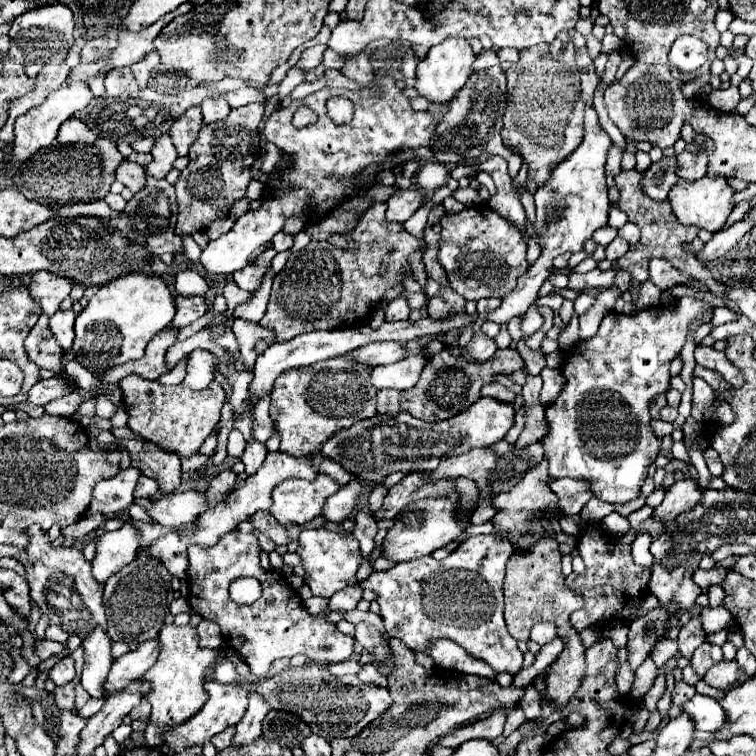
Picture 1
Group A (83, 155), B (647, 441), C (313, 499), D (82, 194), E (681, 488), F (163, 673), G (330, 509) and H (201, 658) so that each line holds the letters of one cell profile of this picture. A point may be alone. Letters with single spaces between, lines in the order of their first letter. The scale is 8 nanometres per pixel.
A D
B
C
E
F H
G

